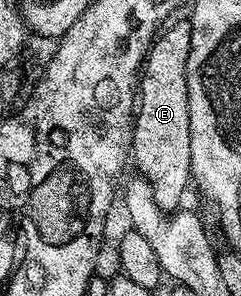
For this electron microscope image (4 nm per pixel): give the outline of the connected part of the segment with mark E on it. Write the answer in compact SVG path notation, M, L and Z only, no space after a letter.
M189 20L167 24L150 44L140 70L132 165L152 187L152 199L161 209L179 208L186 188L191 188L192 139L188 119L188 51L192 51L192 31Z

